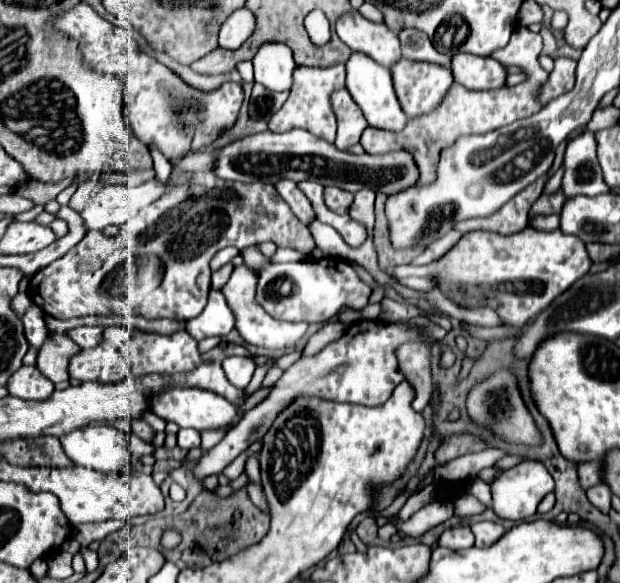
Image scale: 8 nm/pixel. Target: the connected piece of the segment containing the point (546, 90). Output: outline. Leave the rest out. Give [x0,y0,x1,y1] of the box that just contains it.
[537,57,575,105]

